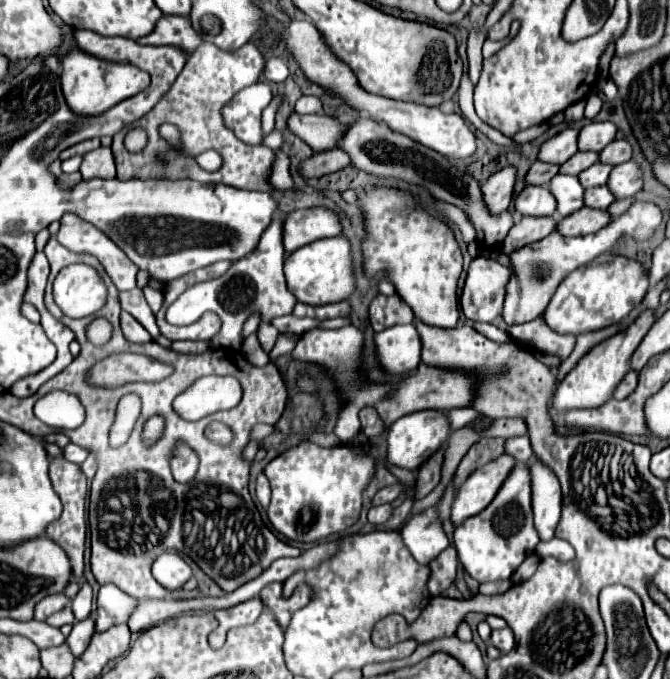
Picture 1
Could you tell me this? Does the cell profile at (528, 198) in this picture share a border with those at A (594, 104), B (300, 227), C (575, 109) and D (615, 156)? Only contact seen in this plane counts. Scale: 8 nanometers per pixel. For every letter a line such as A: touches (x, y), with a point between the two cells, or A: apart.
A: apart
B: apart
C: apart
D: apart

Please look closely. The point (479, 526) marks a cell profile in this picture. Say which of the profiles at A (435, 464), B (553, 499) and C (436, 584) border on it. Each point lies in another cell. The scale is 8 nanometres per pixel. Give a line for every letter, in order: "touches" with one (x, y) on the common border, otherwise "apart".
A: apart
B: touches (531, 503)
C: touches (457, 554)

